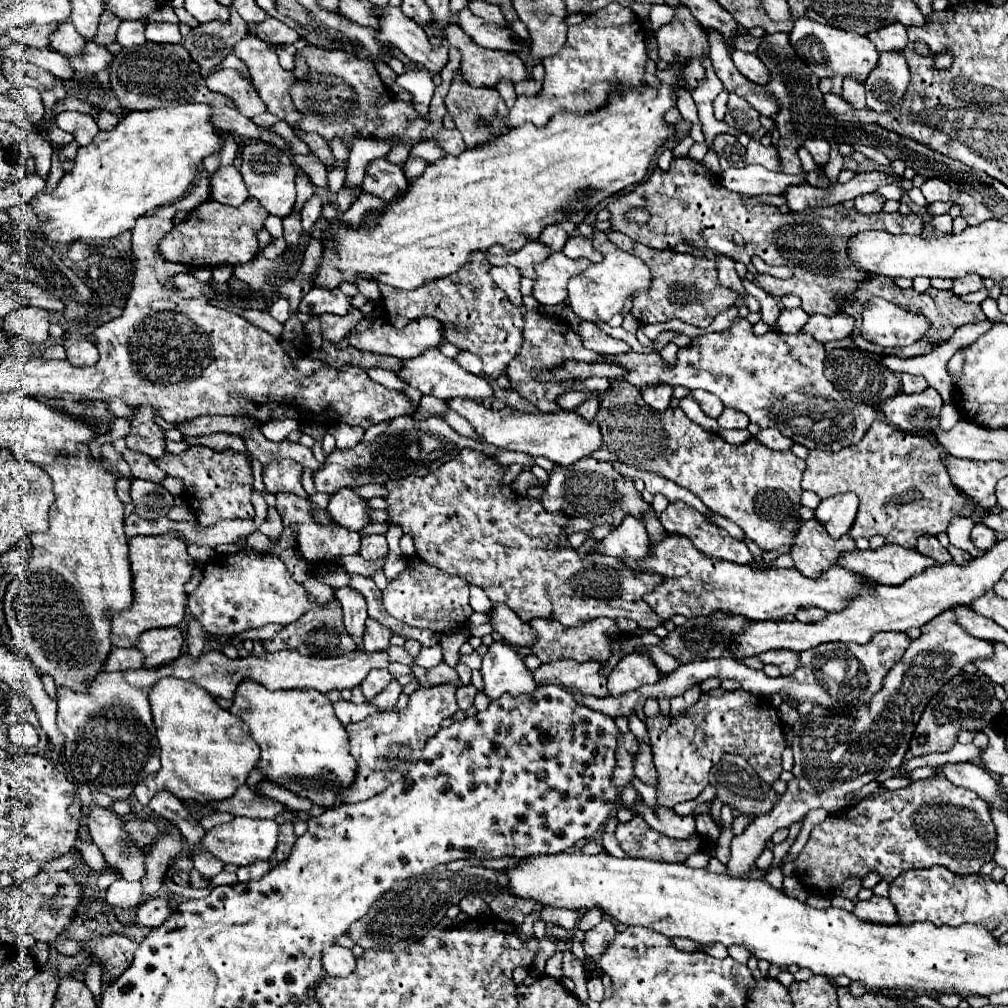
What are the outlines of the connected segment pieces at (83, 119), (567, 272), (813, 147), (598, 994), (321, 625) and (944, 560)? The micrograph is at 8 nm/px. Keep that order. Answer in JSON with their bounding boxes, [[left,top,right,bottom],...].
[[56,112,100,144],[532,252,590,306],[804,138,830,168],[588,976,604,1002],[262,600,356,658],[916,534,952,564]]

